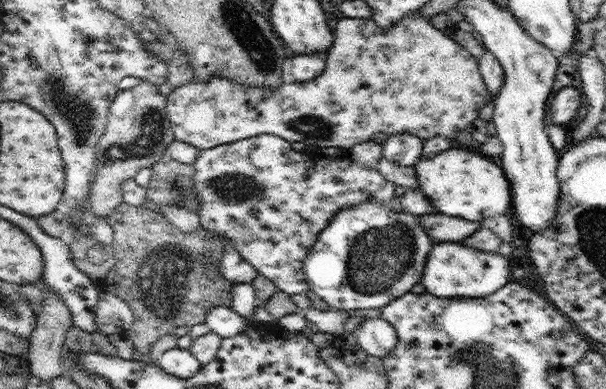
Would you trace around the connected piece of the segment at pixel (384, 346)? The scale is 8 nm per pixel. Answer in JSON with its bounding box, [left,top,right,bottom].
[353,317,398,359]

